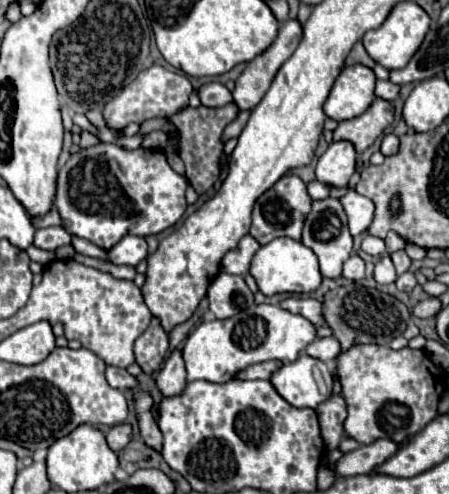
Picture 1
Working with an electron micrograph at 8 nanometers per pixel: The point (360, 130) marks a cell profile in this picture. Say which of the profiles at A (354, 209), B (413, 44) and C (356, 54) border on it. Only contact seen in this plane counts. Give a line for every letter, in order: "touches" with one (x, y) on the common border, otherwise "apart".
A: apart
B: apart
C: apart

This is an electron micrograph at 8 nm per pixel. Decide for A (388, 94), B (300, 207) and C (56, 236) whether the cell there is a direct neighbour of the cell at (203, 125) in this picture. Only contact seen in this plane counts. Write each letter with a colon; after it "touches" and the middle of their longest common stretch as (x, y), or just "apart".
A: apart
B: apart
C: apart

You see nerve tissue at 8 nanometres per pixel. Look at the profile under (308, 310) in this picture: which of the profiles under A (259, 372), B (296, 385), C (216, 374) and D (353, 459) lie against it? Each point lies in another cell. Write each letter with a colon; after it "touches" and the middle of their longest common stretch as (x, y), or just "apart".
A: apart
B: apart
C: touches (295, 313)
D: apart

